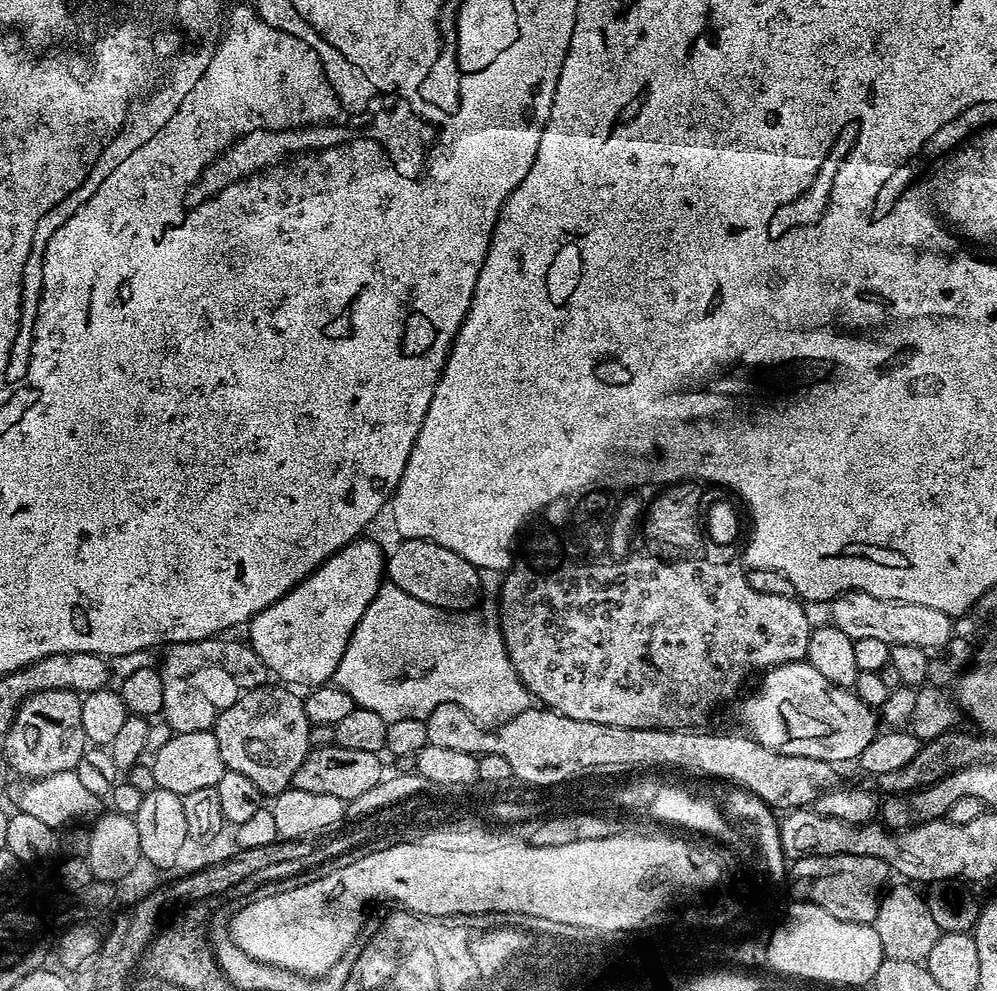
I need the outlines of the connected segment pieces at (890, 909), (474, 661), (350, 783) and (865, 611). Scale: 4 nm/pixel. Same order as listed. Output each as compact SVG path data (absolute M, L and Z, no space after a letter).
M903 882L895 885L892 893L885 895L876 907L874 927L882 954L889 964L923 965L926 954L930 954L934 942L942 935L934 914L930 911L930 898L923 887Z
M479 570L478 572L478 601L470 608L443 608L442 606L434 606L430 602L426 602L422 598L418 598L418 594L414 594L409 588L400 586L395 589L387 597L388 605L375 613L374 619L368 624L363 635L363 639L356 647L351 663L347 668L347 679L350 681L352 688L356 690L364 698L371 707L377 708L386 714L392 720L397 722L406 718L426 718L431 720L433 716L438 714L438 710L442 710L451 704L464 704L467 708L473 708L475 712L481 714L489 714L488 712L508 712L520 710L525 707L526 697L524 688L518 682L518 678L514 674L512 664L508 660L508 651L506 650L506 642L502 634L502 622L500 621L500 595L504 589L504 576L494 570Z
M339 742L312 748L310 754L298 766L290 781L291 791L302 794L334 794L338 798L355 802L366 798L386 779L386 760L384 756L370 754L370 750L354 750Z
M860 590L839 592L827 601L827 623L833 624L846 638L861 640L870 638L873 642L882 642L886 645L915 644L917 646L929 646L940 636L944 624L941 613L934 610L926 610L922 606L906 606L895 604L889 600L883 600L871 594L865 594Z

